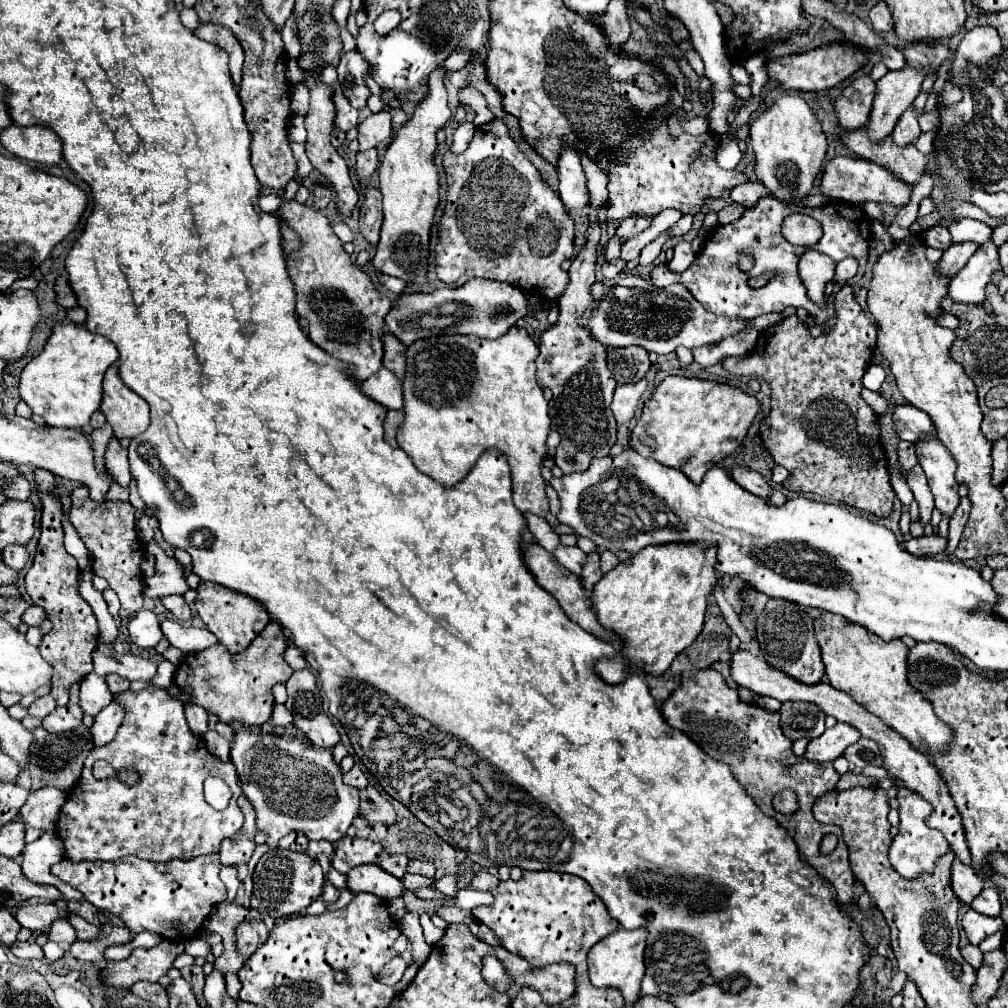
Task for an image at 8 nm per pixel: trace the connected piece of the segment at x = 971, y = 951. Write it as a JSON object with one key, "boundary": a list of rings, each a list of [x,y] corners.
{"boundary":[[[966,945],[964,949],[960,949],[962,951],[962,957],[974,967],[974,969],[978,969],[980,965],[982,965],[982,951],[976,947],[976,945]]]}

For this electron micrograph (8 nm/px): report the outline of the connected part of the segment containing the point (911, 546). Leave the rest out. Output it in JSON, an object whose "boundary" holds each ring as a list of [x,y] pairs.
{"boundary":[[[940,535],[910,539],[906,543],[906,551],[914,553],[918,557],[936,557],[936,555],[944,553],[944,549],[946,549],[946,539],[942,539]]]}

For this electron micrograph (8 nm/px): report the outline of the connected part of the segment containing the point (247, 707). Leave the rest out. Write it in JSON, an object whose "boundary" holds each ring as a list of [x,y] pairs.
{"boundary":[[[268,623],[266,629],[238,655],[226,651],[222,643],[216,643],[200,653],[184,655],[176,665],[174,685],[188,695],[188,705],[204,707],[208,713],[216,715],[222,723],[242,723],[246,727],[264,725],[274,707],[272,687],[276,683],[286,683],[292,675],[292,667],[284,661],[286,637],[278,623]]]}

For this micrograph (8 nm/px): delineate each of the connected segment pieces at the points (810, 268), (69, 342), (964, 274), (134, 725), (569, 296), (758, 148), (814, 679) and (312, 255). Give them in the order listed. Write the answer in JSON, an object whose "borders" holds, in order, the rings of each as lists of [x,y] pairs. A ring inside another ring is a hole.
{"borders":[[[[808,249],[802,257],[800,257],[800,277],[808,289],[808,297],[820,307],[820,309],[826,309],[826,299],[824,299],[824,289],[826,289],[826,283],[830,283],[834,279],[834,267],[836,263],[814,251],[814,249]]],[[[58,323],[44,347],[20,375],[20,395],[46,425],[82,429],[102,403],[102,379],[106,369],[118,359],[116,347],[102,335],[90,333],[84,325]]],[[[990,239],[976,249],[966,267],[954,275],[948,283],[948,297],[954,303],[982,303],[984,287],[990,283],[990,275],[1000,269],[998,247]]],[[[146,687],[140,693],[118,693],[114,695],[116,701],[120,701],[126,709],[124,723],[120,725],[114,741],[104,747],[96,747],[82,769],[80,781],[74,785],[74,789],[68,793],[66,805],[60,811],[58,819],[58,835],[64,843],[66,857],[72,861],[118,861],[126,855],[136,855],[140,859],[148,861],[168,861],[168,859],[194,859],[198,855],[210,855],[218,853],[222,839],[228,839],[230,835],[238,833],[244,817],[242,811],[236,805],[236,799],[242,795],[236,775],[236,767],[232,763],[224,763],[218,757],[214,757],[208,749],[204,739],[194,737],[188,721],[184,717],[184,703],[176,697],[172,697],[166,689],[160,687]],[[94,761],[108,761],[114,769],[136,769],[142,779],[138,785],[128,787],[120,779],[96,779],[92,775]],[[208,775],[216,775],[232,789],[232,801],[228,809],[216,811],[212,809],[202,795],[202,783]]],[[[590,211],[590,229],[586,233],[586,247],[574,257],[568,273],[570,283],[560,297],[560,319],[548,331],[540,335],[540,355],[536,359],[538,365],[538,383],[542,387],[550,387],[554,393],[554,409],[556,409],[556,425],[562,435],[560,445],[556,447],[556,465],[568,475],[574,471],[588,469],[590,461],[596,457],[606,457],[610,447],[616,443],[616,421],[610,411],[612,393],[616,387],[614,375],[606,365],[606,347],[602,343],[594,343],[590,339],[590,331],[578,325],[582,319],[582,311],[598,307],[598,299],[592,297],[590,287],[596,283],[594,279],[594,263],[596,263],[596,245],[600,241],[598,213]]],[[[784,95],[754,119],[750,125],[750,145],[756,155],[754,173],[772,197],[790,205],[810,195],[826,157],[826,135],[802,97]]],[[[770,599],[764,611],[758,615],[758,643],[764,651],[766,663],[784,671],[786,675],[802,681],[802,683],[818,683],[824,677],[824,663],[818,641],[814,639],[814,619],[804,611],[804,607],[796,603],[786,603],[778,599]]],[[[292,199],[282,201],[278,217],[286,219],[304,243],[302,249],[286,257],[286,261],[288,275],[296,287],[296,315],[306,317],[310,323],[308,337],[332,357],[354,365],[354,377],[358,381],[368,379],[382,369],[384,317],[392,301],[376,291],[366,271],[344,251],[342,241],[334,235],[328,219],[320,211]]]]}

